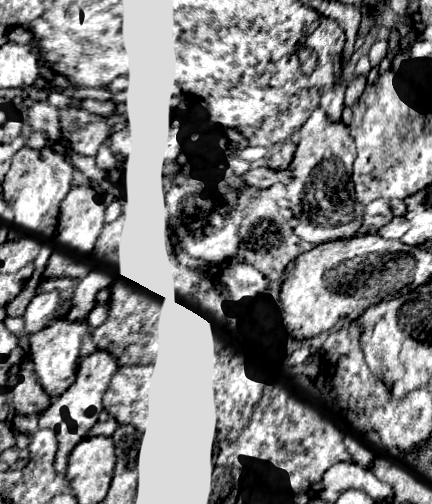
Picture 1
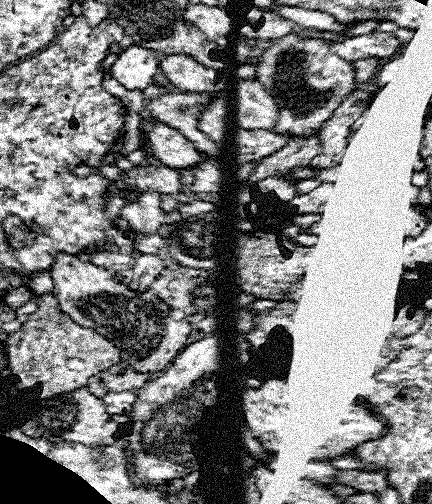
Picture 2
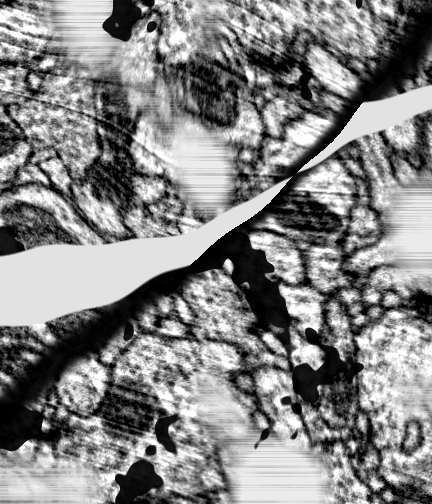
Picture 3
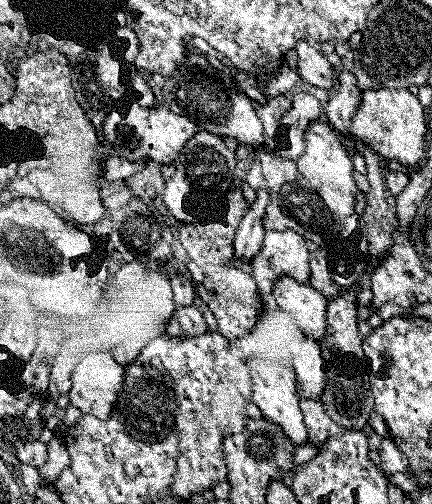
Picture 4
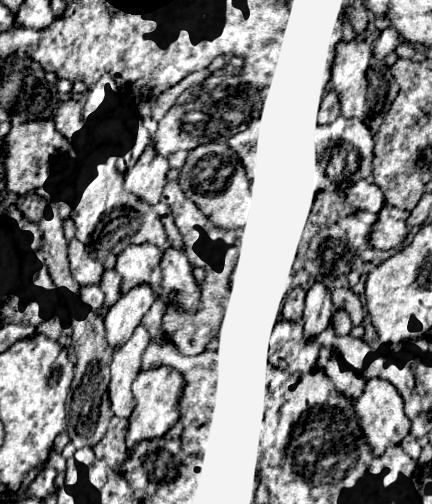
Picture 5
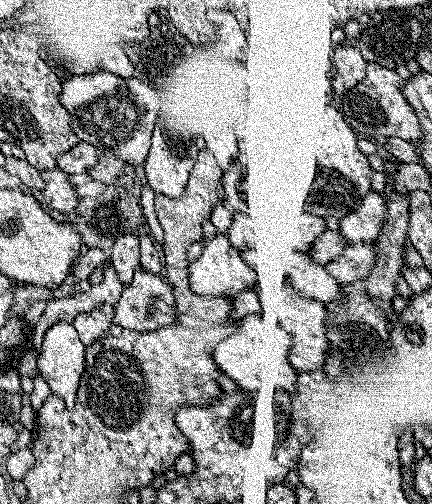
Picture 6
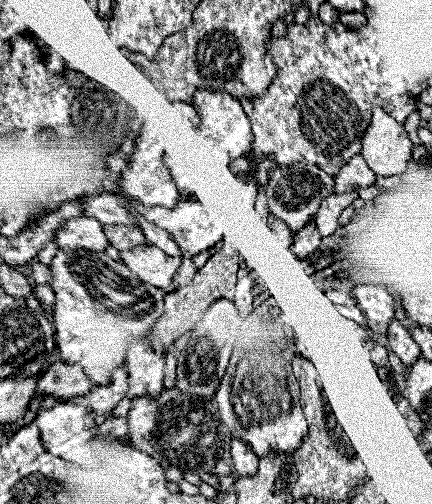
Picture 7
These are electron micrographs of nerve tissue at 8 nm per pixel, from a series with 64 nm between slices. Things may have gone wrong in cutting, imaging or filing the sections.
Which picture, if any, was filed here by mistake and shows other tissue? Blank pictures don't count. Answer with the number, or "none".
none

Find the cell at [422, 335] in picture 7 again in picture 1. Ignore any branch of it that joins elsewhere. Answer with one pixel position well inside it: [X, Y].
[393, 230]

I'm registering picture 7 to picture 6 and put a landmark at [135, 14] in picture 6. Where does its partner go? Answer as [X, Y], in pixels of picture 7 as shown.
[213, 493]

